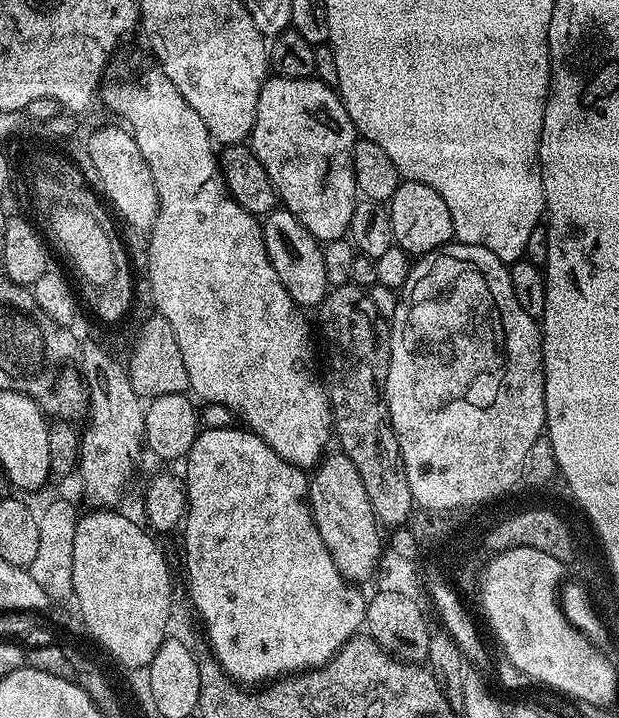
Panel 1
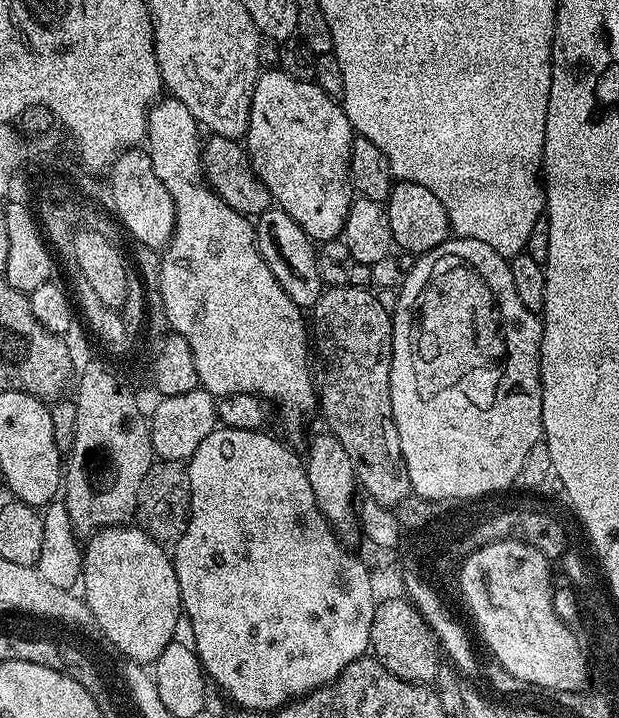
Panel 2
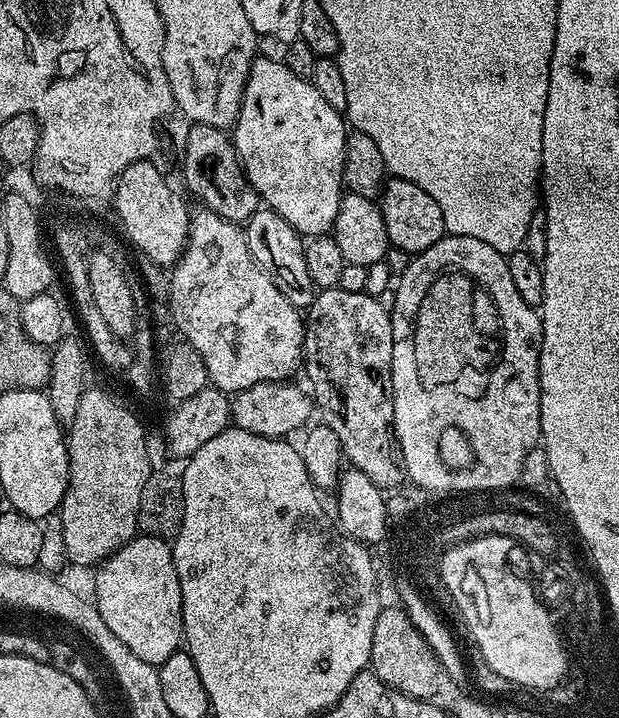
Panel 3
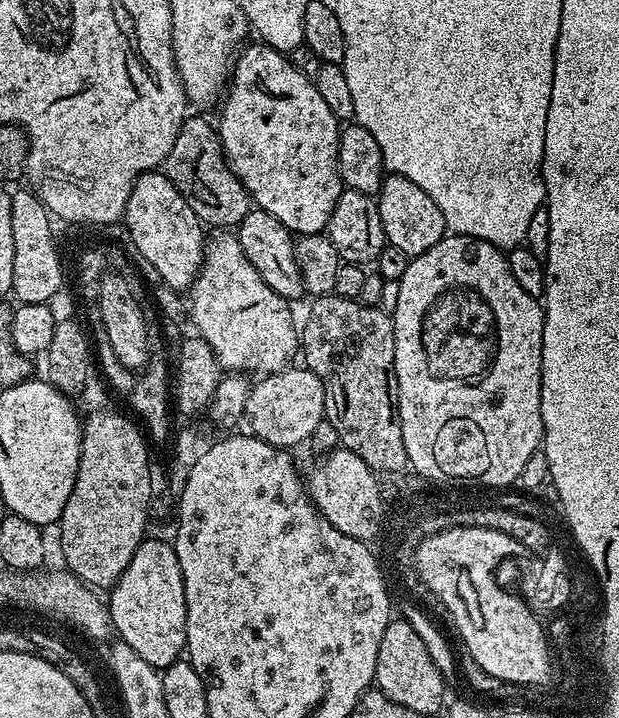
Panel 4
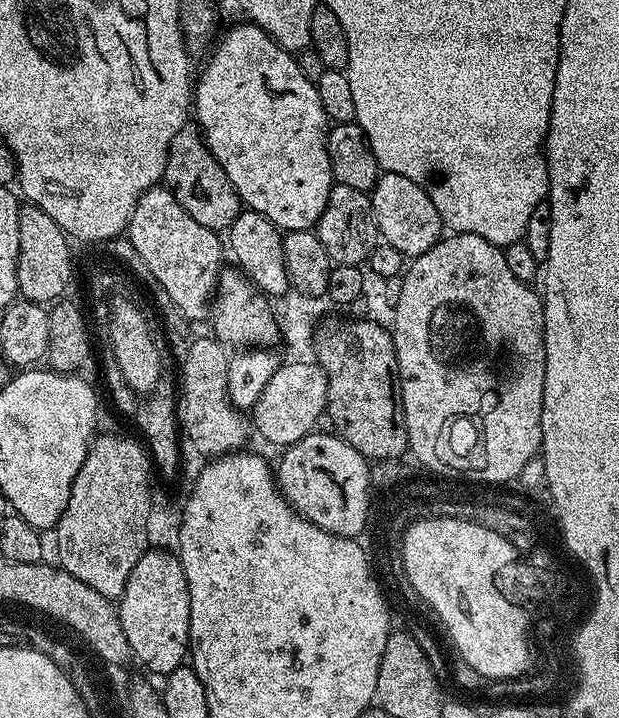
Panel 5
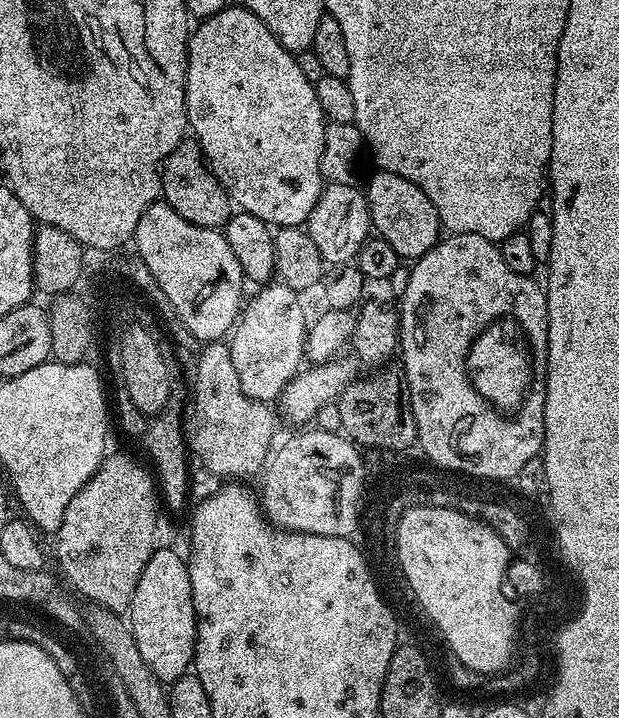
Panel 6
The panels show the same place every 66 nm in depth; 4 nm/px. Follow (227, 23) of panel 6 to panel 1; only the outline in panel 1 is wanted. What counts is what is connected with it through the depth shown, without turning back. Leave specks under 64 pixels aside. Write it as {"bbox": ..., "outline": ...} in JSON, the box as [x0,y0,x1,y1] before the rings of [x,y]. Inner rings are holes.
{"bbox":[250,75,358,242],"outline":[[[273,75],[264,81],[262,90],[258,94],[258,114],[254,118],[254,126],[250,137],[250,147],[252,153],[256,155],[258,160],[262,162],[268,177],[272,184],[276,185],[278,200],[281,205],[290,213],[298,218],[298,222],[302,222],[302,226],[306,226],[306,230],[310,230],[310,234],[314,234],[314,238],[321,242],[341,239],[347,233],[352,215],[358,203],[358,189],[356,187],[356,174],[352,169],[352,151],[356,149],[358,133],[354,122],[350,118],[350,114],[346,110],[340,93],[333,85],[325,84],[319,78],[305,78],[295,80],[294,78],[286,78],[285,76]]]}

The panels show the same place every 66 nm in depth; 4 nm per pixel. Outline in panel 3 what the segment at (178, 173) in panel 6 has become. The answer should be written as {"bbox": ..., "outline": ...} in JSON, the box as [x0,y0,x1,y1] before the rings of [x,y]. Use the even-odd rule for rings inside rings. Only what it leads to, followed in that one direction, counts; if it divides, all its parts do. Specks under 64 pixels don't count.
{"bbox":[180,123,262,222],"outline":[[[193,123],[191,127],[184,136],[184,161],[180,164],[185,186],[204,203],[201,205],[207,211],[233,222],[247,222],[262,201],[236,157],[231,135],[223,128],[205,124]]]}

